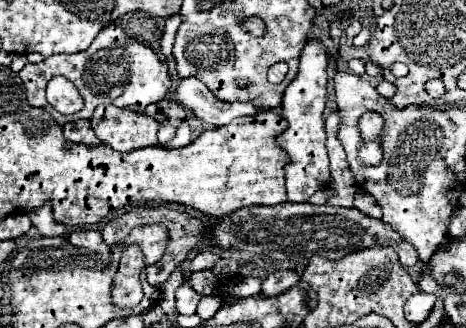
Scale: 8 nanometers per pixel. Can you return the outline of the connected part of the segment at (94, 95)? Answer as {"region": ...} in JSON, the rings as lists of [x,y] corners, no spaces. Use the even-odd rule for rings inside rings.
{"region":[[[116,24],[106,26],[106,30],[100,30],[98,38],[94,38],[90,48],[84,52],[54,54],[40,64],[26,64],[20,70],[20,78],[24,82],[28,104],[50,112],[54,122],[58,122],[58,126],[64,126],[70,120],[90,118],[98,104],[114,104],[120,108],[142,112],[146,106],[160,102],[172,90],[168,62],[162,60],[150,46],[144,46],[142,42],[126,36],[126,32]],[[52,76],[66,76],[70,82],[76,84],[76,88],[80,88],[86,102],[82,112],[72,116],[62,116],[46,102],[46,84],[50,82]]]}

